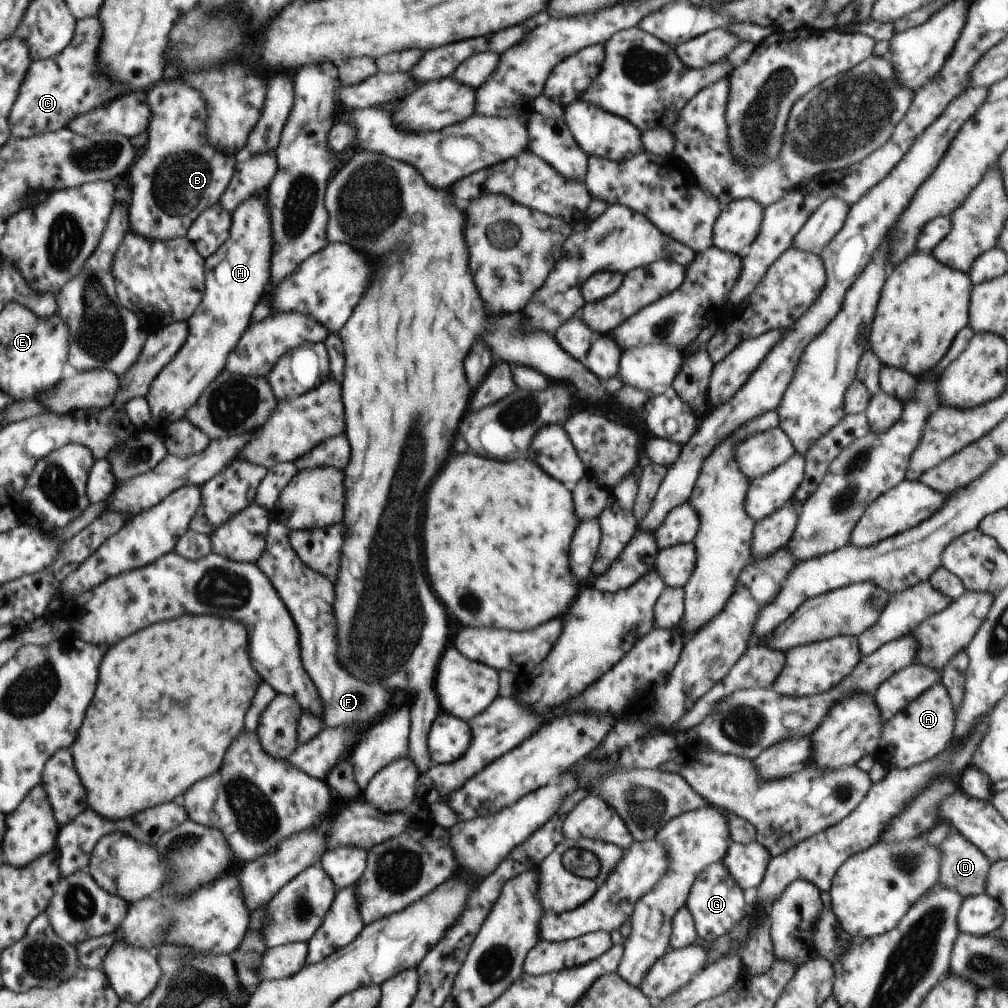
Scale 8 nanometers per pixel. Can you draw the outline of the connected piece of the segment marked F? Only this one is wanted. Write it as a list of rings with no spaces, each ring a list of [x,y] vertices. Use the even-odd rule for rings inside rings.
[[[272,519],[267,532],[266,550],[257,560],[258,566],[290,610],[300,634],[301,661],[307,675],[314,681],[323,698],[324,727],[349,727],[352,723],[361,730],[376,722],[388,710],[390,694],[383,686],[368,684],[346,672],[336,660],[336,622],[334,622],[334,582],[322,573],[310,570],[289,541],[290,527]]]

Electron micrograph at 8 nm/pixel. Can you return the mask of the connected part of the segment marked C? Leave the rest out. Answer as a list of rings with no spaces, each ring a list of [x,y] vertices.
[[[96,16],[76,20],[76,30],[78,36],[74,36],[74,44],[70,44],[62,56],[34,62],[34,68],[30,68],[30,76],[26,76],[26,84],[22,84],[22,96],[18,96],[18,104],[14,104],[14,116],[10,116],[14,138],[25,139],[64,128],[72,118],[98,108],[104,96],[106,100],[116,96],[114,84],[96,72],[96,52],[102,36],[100,19]]]

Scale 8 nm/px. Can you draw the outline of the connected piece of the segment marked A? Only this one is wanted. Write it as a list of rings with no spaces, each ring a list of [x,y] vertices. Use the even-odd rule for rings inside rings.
[[[941,681],[929,686],[916,700],[886,721],[881,730],[879,745],[874,758],[888,770],[894,767],[905,769],[934,758],[953,738],[955,708],[949,692]]]

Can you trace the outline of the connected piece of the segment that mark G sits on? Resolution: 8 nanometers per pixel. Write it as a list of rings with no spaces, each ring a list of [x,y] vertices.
[[[722,862],[708,865],[698,874],[685,906],[692,913],[698,936],[706,942],[714,942],[719,936],[725,935],[748,912],[743,890]]]

